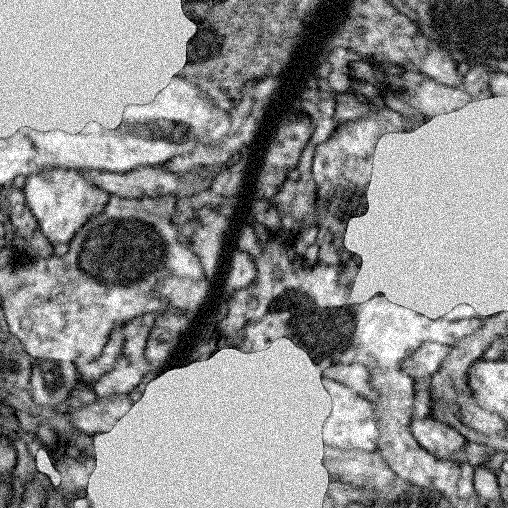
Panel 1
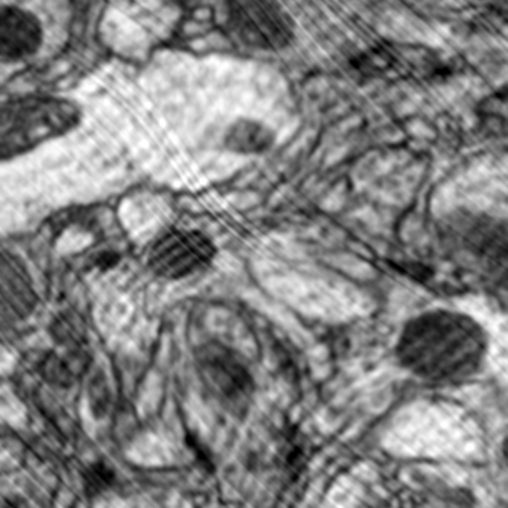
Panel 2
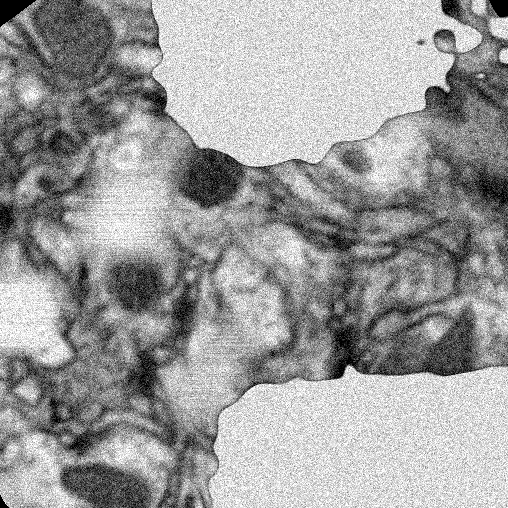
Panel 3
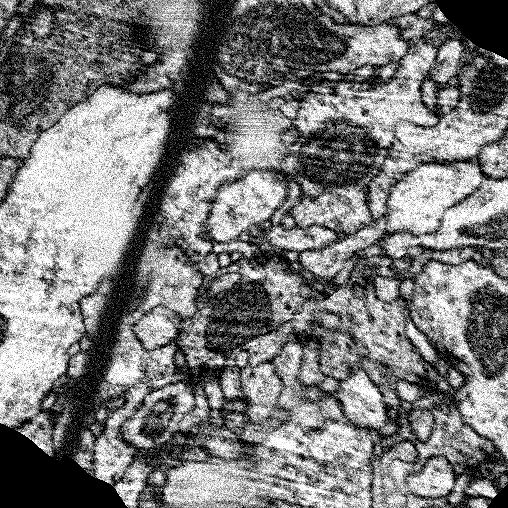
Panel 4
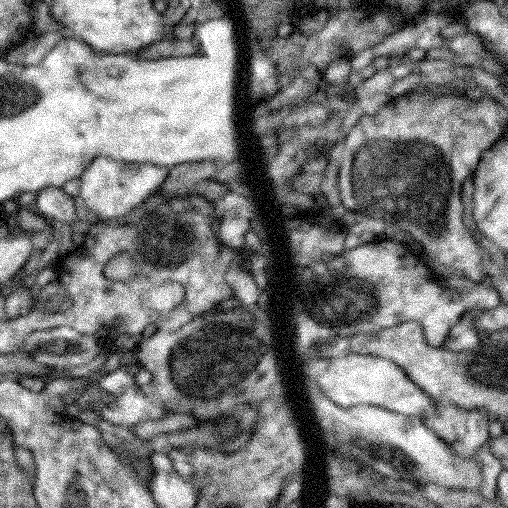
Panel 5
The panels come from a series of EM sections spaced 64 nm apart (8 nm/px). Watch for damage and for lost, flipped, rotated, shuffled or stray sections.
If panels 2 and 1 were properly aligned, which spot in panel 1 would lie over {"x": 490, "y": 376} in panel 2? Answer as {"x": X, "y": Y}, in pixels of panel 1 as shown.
{"x": 370, "y": 357}

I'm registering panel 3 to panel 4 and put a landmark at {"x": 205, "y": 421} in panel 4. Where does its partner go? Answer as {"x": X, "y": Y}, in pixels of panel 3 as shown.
{"x": 47, "y": 186}

